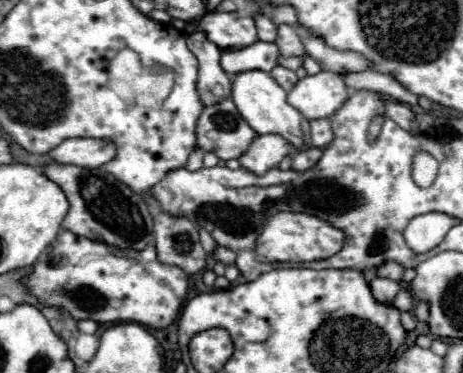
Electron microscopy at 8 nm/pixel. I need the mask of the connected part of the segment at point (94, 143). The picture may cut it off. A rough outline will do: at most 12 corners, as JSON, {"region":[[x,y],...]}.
{"region":[[69,138],[49,156],[59,164],[97,170],[115,158],[115,144]]}

